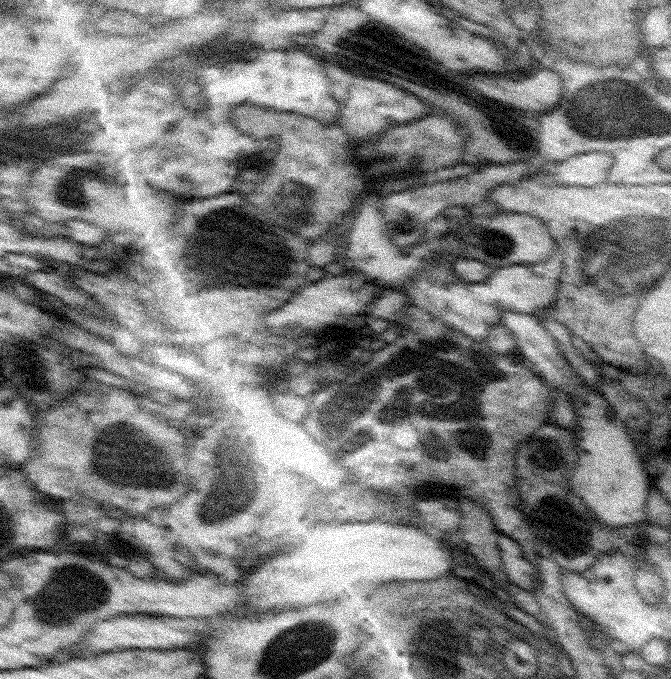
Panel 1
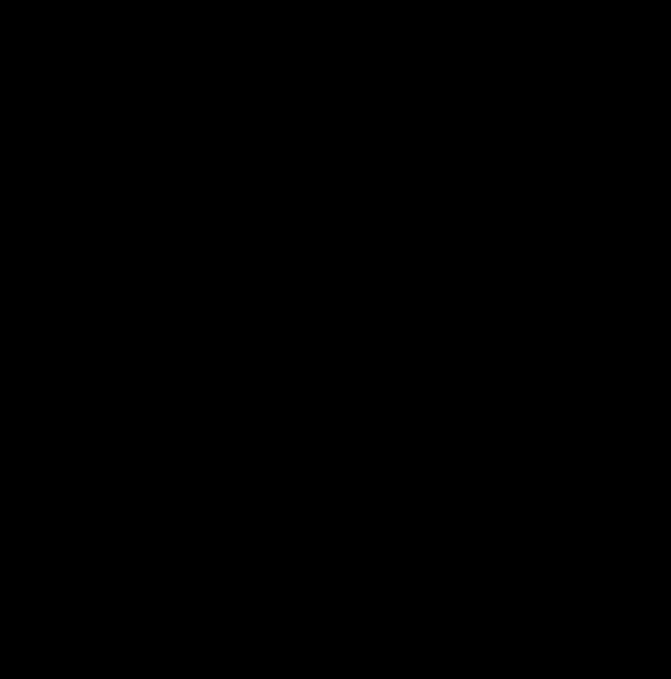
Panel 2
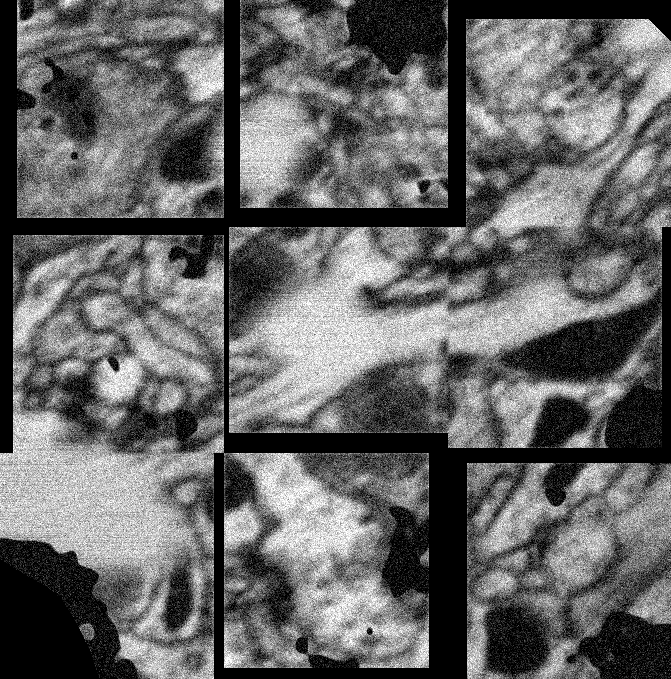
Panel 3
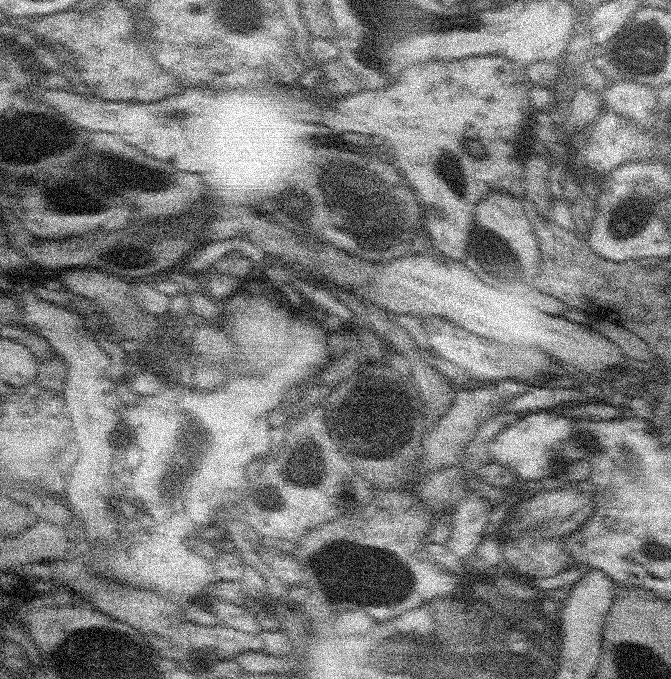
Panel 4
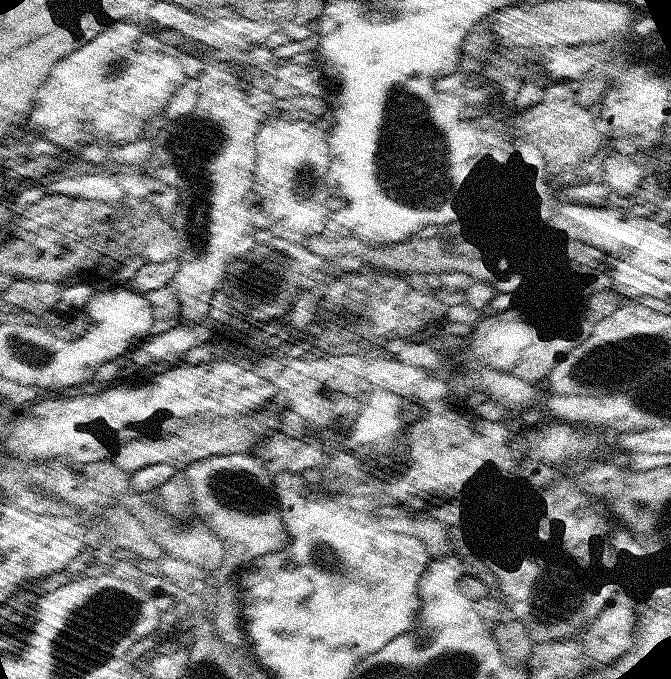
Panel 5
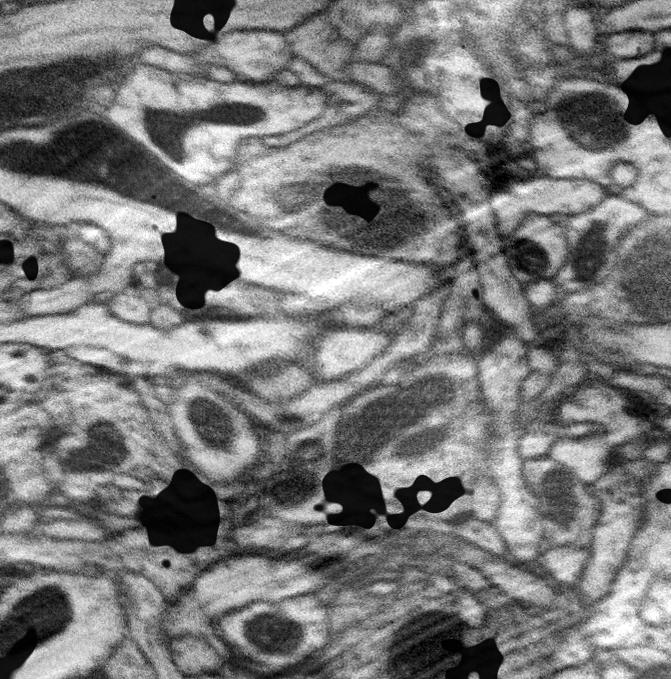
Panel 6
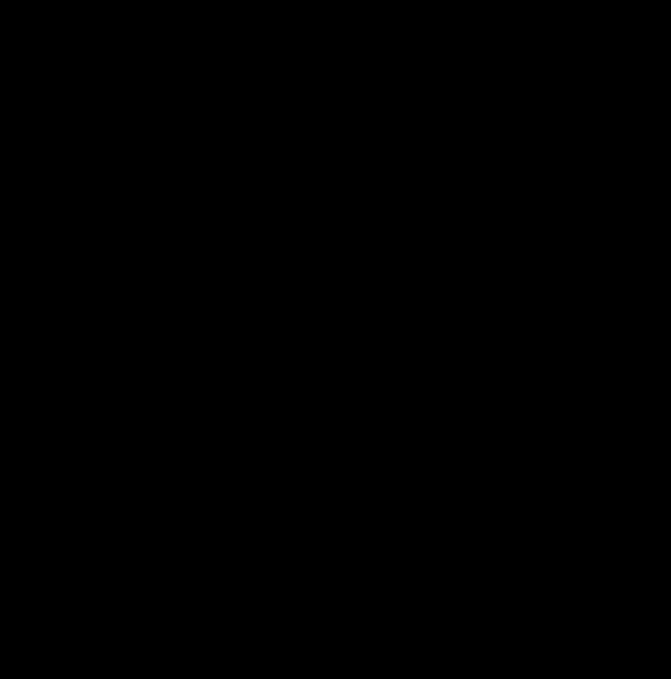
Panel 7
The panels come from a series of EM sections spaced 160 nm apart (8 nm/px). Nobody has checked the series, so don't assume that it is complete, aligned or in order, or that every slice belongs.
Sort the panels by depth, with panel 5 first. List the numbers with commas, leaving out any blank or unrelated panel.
5, 4, 3, 6, 1

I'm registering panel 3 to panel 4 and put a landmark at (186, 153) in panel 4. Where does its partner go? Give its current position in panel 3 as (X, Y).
(538, 392)

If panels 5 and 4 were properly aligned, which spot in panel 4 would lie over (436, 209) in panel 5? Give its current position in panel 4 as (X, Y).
(187, 399)

